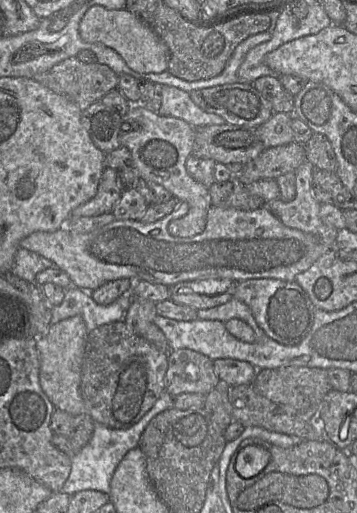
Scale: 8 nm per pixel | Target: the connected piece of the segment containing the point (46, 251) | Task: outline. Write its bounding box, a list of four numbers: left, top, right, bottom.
[20,201,332,292]

